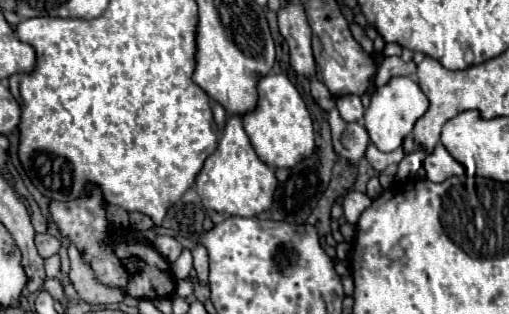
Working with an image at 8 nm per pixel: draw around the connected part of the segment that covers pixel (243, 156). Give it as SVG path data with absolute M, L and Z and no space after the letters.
M229 117L227 123L225 123L225 129L223 129L223 137L221 137L221 141L219 141L215 153L211 153L211 155L207 157L207 161L205 161L203 169L201 169L201 173L199 173L197 179L195 179L195 191L197 191L199 199L201 199L201 205L203 205L205 209L213 209L213 211L217 211L217 213L221 213L221 215L257 217L259 213L267 211L267 209L273 205L273 193L275 193L275 189L277 189L277 177L275 177L273 169L271 169L269 165L265 165L265 163L257 157L257 153L255 153L255 149L253 149L251 141L249 141L249 137L247 137L247 133L245 133L245 129L243 129L241 117Z

